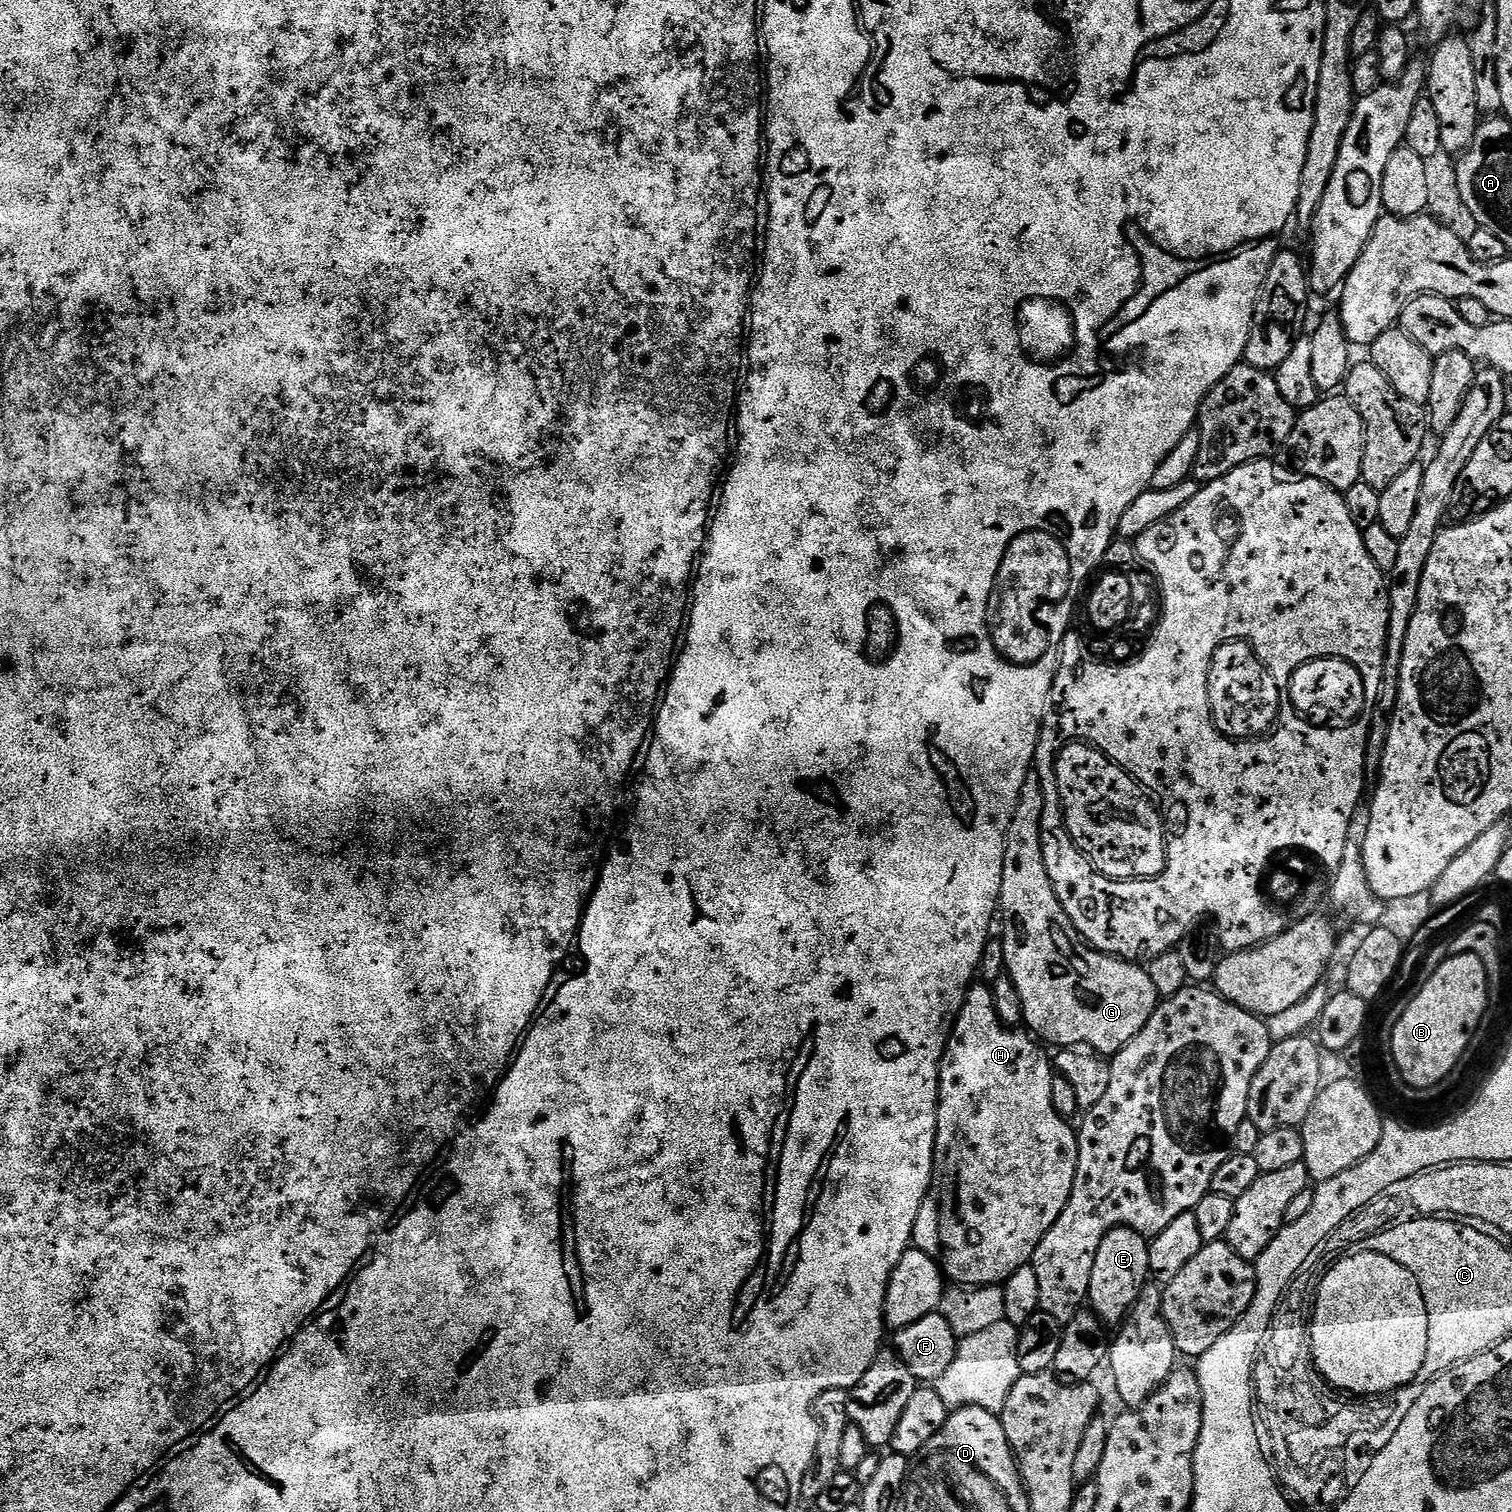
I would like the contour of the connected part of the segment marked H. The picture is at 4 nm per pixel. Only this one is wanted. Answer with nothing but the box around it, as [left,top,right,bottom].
[912,982,1078,1286]

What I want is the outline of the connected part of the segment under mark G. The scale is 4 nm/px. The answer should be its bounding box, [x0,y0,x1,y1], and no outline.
[998,771,1158,1058]

